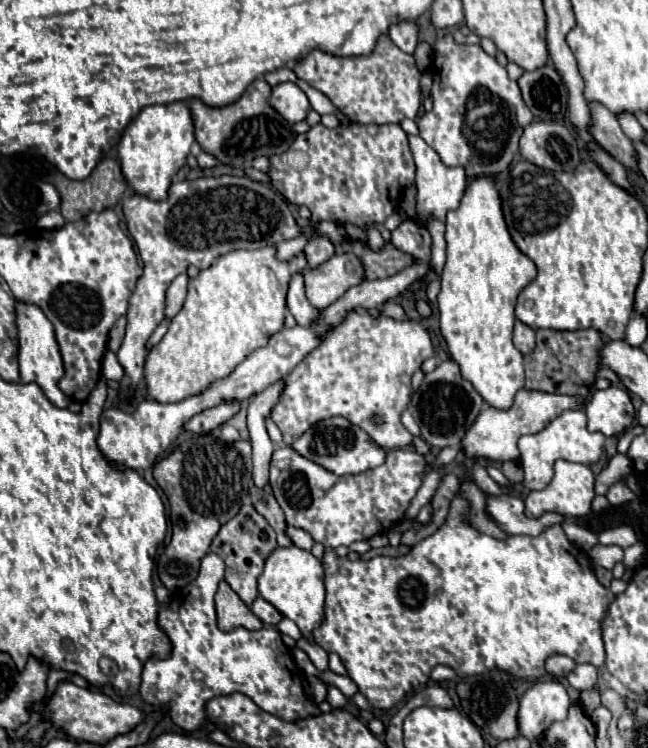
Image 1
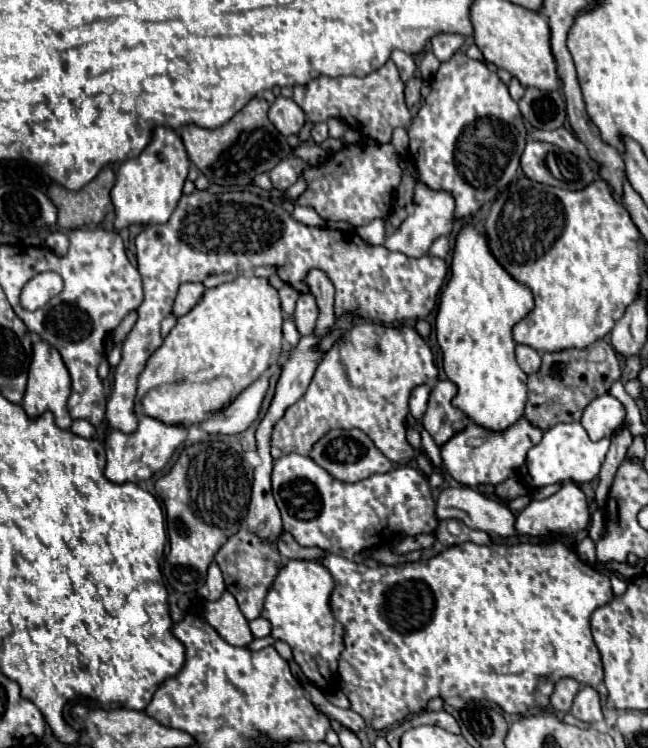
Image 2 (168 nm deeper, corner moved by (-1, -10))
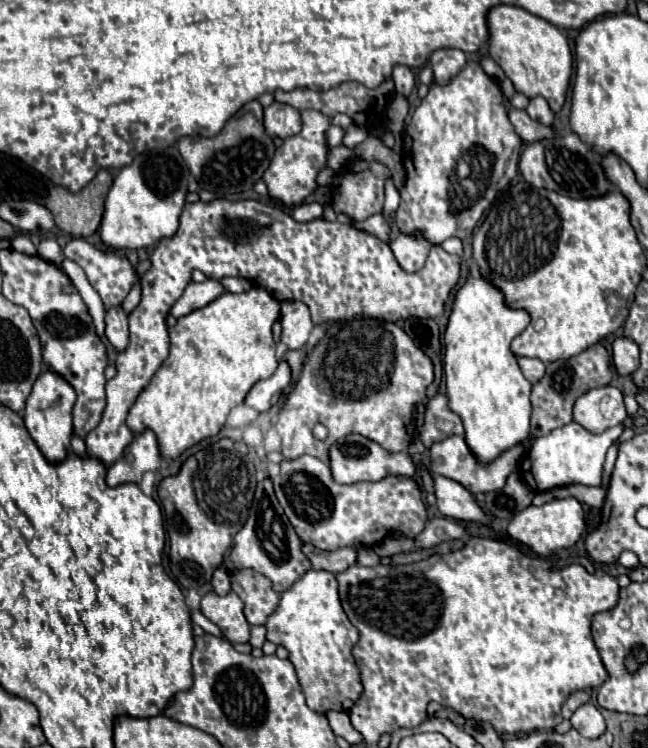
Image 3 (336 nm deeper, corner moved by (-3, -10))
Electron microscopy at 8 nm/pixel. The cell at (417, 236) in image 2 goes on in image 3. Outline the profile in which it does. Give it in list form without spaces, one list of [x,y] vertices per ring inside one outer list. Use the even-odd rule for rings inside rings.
[[[399,234],[395,240],[391,240],[391,250],[399,262],[399,266],[405,272],[419,272],[427,260],[427,254],[431,250],[431,244],[423,238],[413,238]]]

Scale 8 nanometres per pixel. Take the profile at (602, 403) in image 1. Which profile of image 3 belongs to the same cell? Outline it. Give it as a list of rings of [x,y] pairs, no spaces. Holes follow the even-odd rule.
[[[615,386],[587,390],[573,406],[573,420],[595,434],[623,424],[625,418],[627,412],[623,404],[623,392]]]

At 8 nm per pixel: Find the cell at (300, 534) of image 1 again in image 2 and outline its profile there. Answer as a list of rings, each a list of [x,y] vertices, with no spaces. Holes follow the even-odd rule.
[[[466,542],[459,545],[445,548],[437,556],[429,558],[427,562],[411,562],[403,566],[375,566],[369,568],[365,564],[351,562],[343,556],[337,554],[325,554],[319,560],[333,576],[335,588],[331,592],[329,604],[331,612],[337,622],[343,624],[345,634],[343,634],[343,652],[339,656],[339,676],[345,682],[345,696],[351,702],[351,710],[363,716],[365,724],[371,726],[373,730],[383,730],[395,724],[395,720],[403,720],[413,712],[425,710],[427,702],[435,696],[441,696],[447,704],[455,706],[457,710],[465,708],[469,700],[489,700],[499,704],[505,712],[509,714],[525,714],[533,706],[547,708],[549,706],[549,696],[553,692],[553,686],[559,678],[575,678],[577,682],[589,682],[591,686],[597,686],[603,682],[603,666],[601,666],[601,656],[597,652],[597,646],[591,636],[591,614],[599,608],[609,604],[613,600],[611,584],[609,578],[581,562],[581,558],[569,550],[563,542],[545,542],[545,544],[500,544],[499,545],[477,545]]]

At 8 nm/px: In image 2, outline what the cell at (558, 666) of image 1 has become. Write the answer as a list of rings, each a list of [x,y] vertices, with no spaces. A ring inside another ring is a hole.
[[[561,678],[557,684],[555,684],[555,690],[551,694],[551,706],[553,710],[557,712],[567,712],[573,704],[573,698],[579,690],[579,682],[573,680],[573,678]]]

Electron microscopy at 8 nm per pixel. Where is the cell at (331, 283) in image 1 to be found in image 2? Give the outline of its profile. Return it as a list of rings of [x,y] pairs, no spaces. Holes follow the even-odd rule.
[[[311,292],[301,294],[297,300],[295,314],[293,314],[297,330],[303,336],[309,336],[309,332],[313,332],[313,324],[317,324],[317,318],[319,318],[319,306],[317,306],[315,296]]]

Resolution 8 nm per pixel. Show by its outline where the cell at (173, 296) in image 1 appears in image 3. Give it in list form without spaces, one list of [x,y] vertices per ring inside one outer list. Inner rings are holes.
[[[205,280],[201,284],[191,282],[191,284],[187,284],[183,296],[173,304],[171,316],[181,318],[193,310],[199,310],[199,308],[207,306],[209,302],[213,302],[215,298],[219,298],[223,292],[225,292],[225,288],[217,280]]]

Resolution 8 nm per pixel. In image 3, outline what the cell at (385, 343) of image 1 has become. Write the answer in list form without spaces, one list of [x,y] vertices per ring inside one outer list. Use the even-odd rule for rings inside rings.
[[[353,318],[345,322],[335,322],[327,328],[323,340],[307,354],[301,376],[295,382],[291,394],[285,400],[283,410],[277,416],[275,428],[283,440],[281,454],[287,460],[295,460],[303,454],[311,454],[327,462],[329,446],[347,434],[361,434],[389,452],[405,452],[415,436],[413,428],[413,408],[425,398],[427,386],[433,382],[433,364],[421,348],[417,348],[411,338],[393,322],[373,320],[373,318]],[[315,424],[325,424],[329,430],[327,440],[317,440],[313,436]]]

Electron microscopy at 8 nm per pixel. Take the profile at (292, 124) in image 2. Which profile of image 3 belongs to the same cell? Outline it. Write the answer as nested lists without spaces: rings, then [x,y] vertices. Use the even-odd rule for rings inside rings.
[[[273,102],[263,112],[263,126],[265,126],[265,132],[271,138],[281,138],[283,140],[283,138],[295,136],[301,130],[299,110],[287,106],[287,104]]]

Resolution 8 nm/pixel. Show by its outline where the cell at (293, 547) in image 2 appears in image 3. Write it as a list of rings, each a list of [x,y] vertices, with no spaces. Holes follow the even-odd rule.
[[[311,544],[303,546],[303,552],[311,560],[315,570],[327,570],[331,574],[345,572],[351,564],[357,562],[357,550],[355,548],[339,548],[331,552],[323,552],[317,548],[311,548]]]

